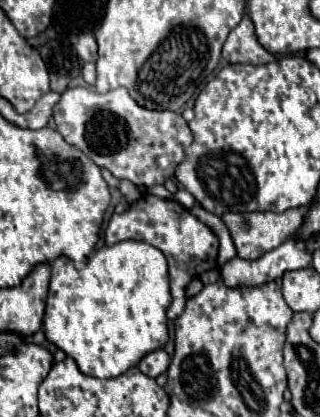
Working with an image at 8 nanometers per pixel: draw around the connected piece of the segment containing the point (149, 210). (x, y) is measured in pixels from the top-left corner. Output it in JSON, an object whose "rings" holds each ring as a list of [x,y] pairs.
{"rings":[[[146,193],[136,203],[132,203],[130,209],[124,211],[122,215],[114,213],[108,223],[106,245],[114,245],[126,239],[150,243],[164,253],[168,261],[170,289],[172,289],[172,303],[168,309],[168,317],[176,319],[184,311],[184,305],[186,305],[186,285],[194,277],[200,277],[204,271],[216,267],[216,255],[218,255],[216,235],[200,219],[196,219],[188,209],[184,209],[178,201],[160,199],[160,197]]]}

